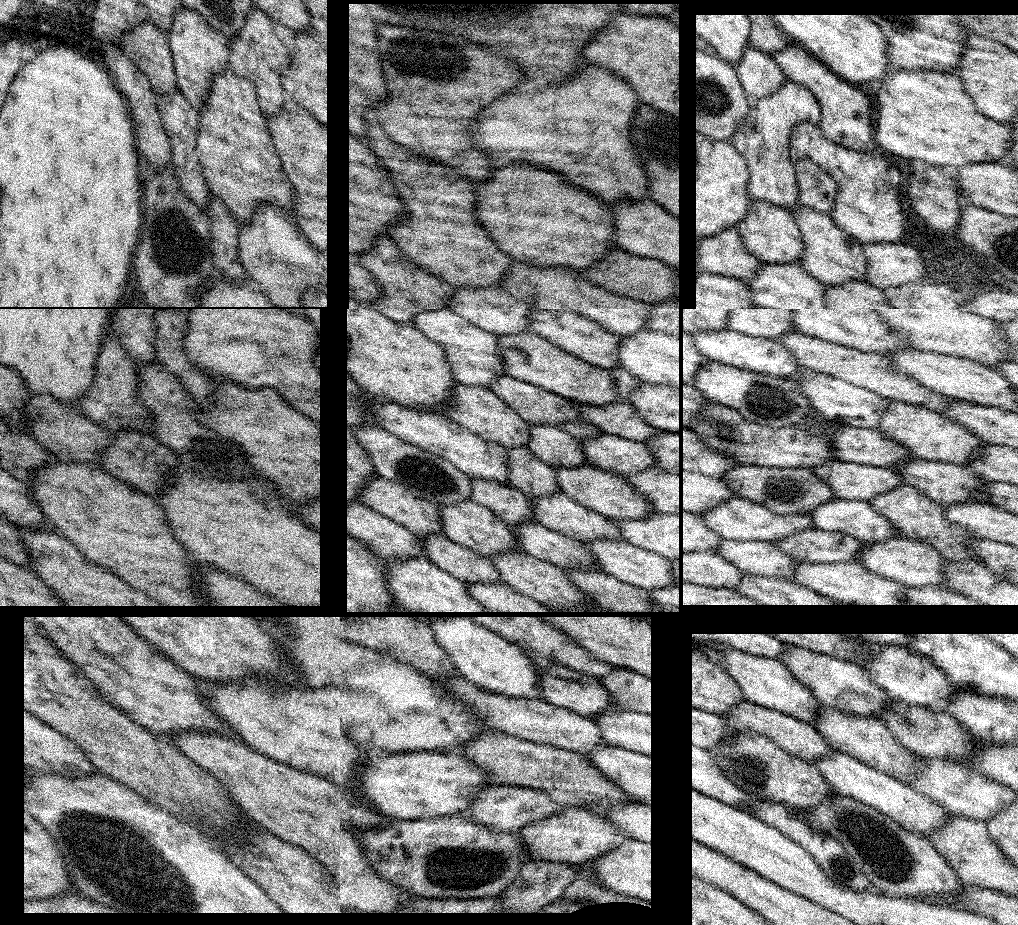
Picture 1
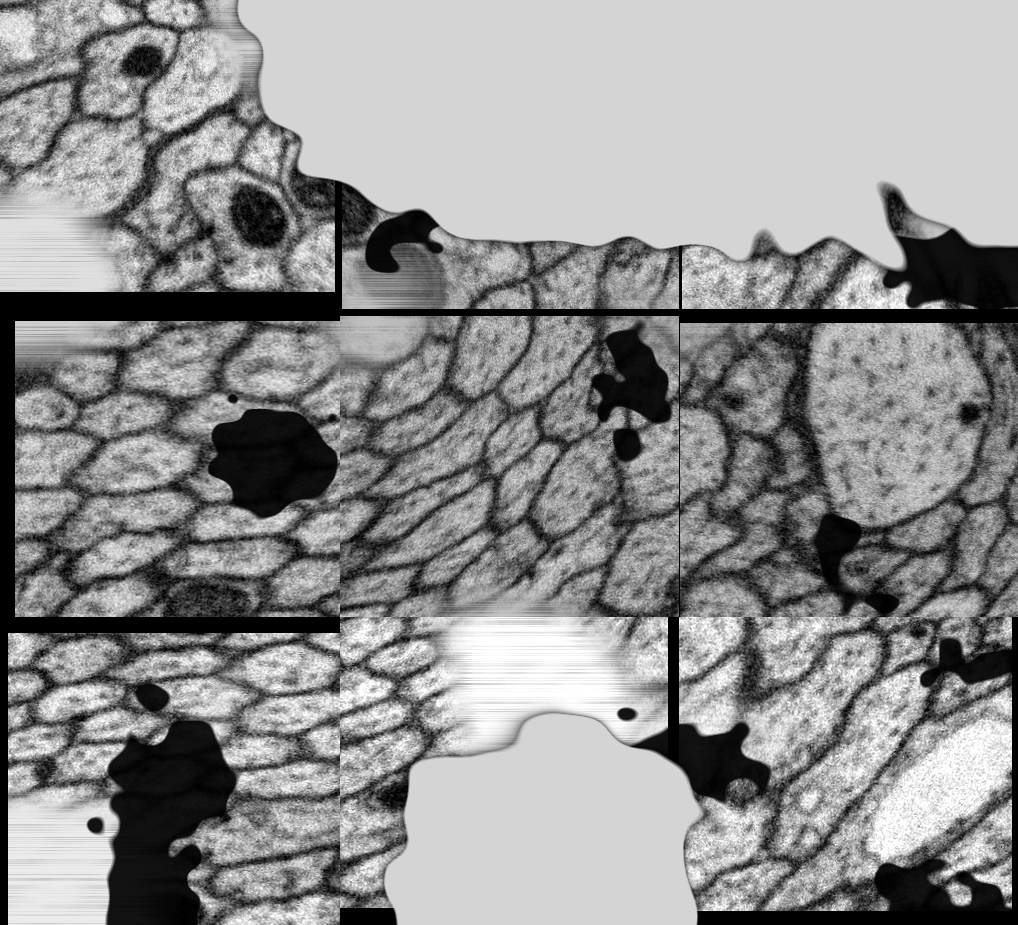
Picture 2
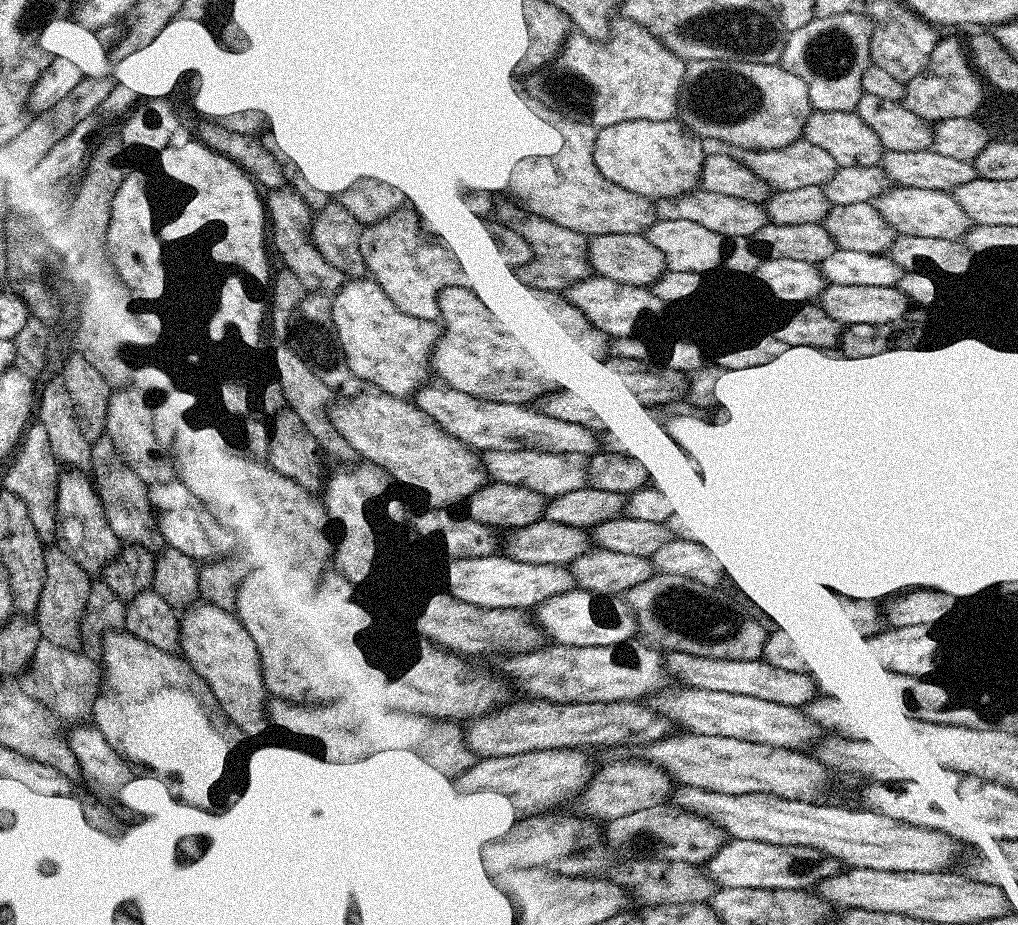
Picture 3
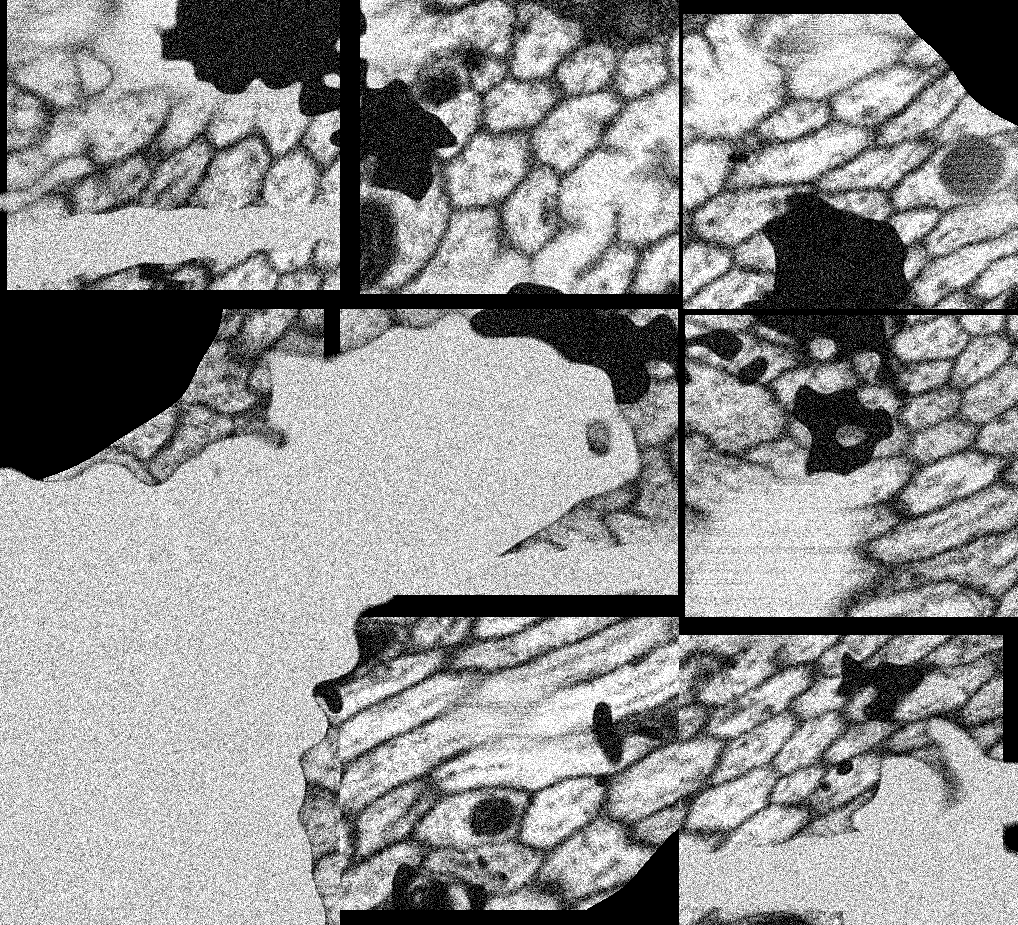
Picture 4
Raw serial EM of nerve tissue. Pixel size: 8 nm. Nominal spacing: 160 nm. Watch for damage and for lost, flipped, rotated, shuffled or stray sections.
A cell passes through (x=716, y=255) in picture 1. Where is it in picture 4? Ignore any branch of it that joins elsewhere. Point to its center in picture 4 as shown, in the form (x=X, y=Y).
(x=469, y=246)

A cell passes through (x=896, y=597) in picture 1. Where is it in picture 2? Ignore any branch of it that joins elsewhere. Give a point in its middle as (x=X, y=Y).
(x=83, y=763)

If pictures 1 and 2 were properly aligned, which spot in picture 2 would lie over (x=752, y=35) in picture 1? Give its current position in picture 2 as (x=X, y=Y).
(x=248, y=115)

